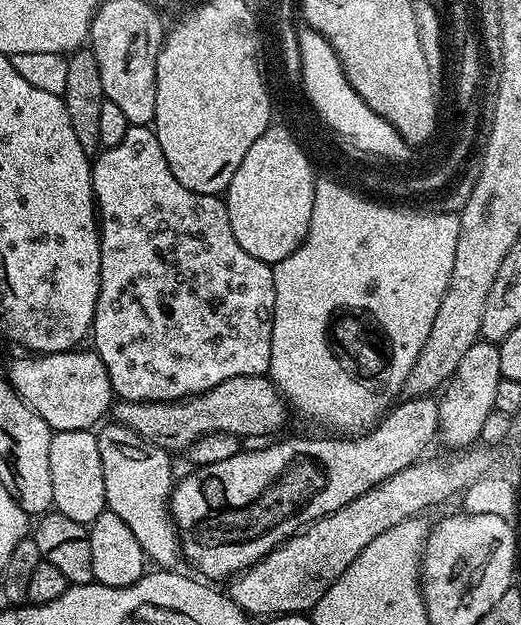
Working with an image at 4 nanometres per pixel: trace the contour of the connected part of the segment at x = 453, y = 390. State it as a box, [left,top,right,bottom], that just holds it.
[437,341,501,449]

